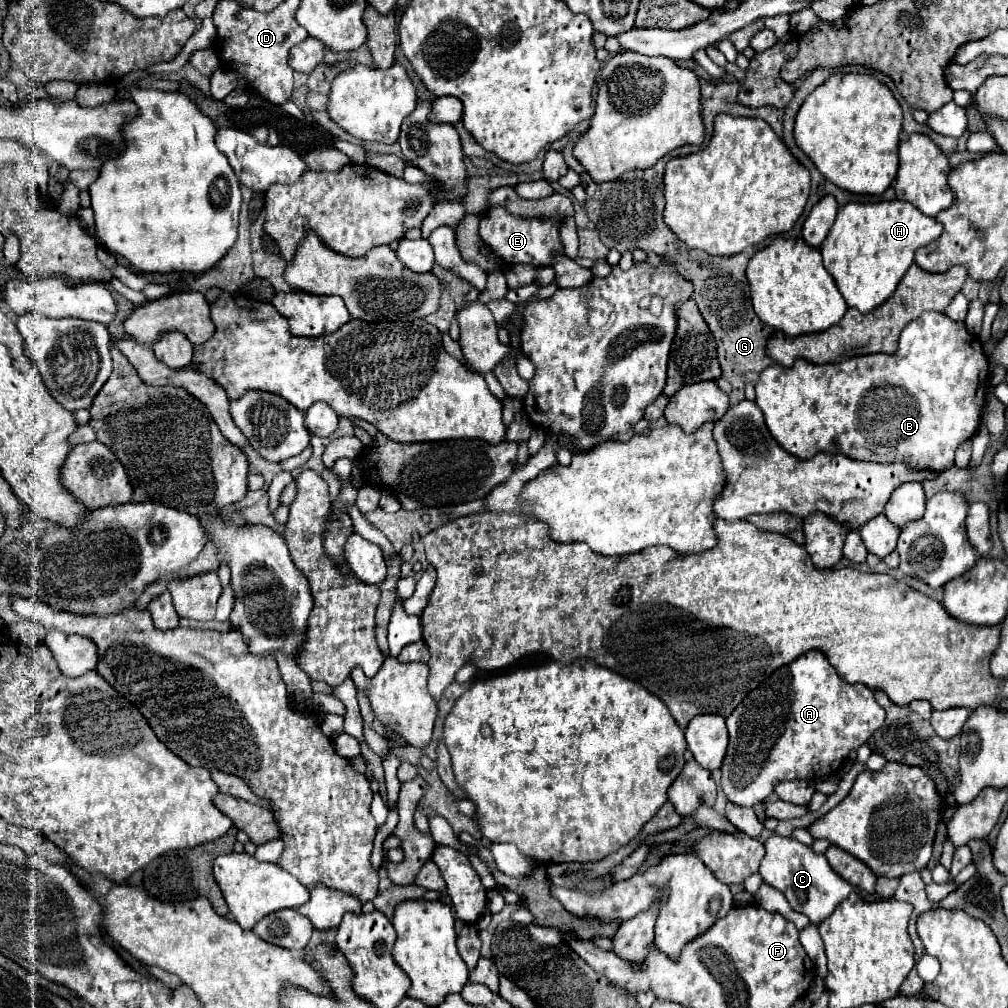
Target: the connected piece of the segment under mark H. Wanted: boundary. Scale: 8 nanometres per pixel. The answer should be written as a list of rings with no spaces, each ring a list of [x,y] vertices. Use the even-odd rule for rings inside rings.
[[[897,199],[895,201],[867,203],[867,205],[847,203],[845,207],[839,209],[837,219],[835,219],[829,235],[821,243],[821,255],[823,255],[825,269],[833,275],[847,305],[857,307],[861,313],[867,313],[867,311],[881,307],[893,295],[893,291],[897,289],[905,271],[911,267],[915,251],[919,247],[925,247],[925,245],[937,241],[941,231],[943,231],[943,225],[939,221],[935,221],[933,217],[921,215],[917,211],[917,207],[913,207],[911,203],[901,203]]]

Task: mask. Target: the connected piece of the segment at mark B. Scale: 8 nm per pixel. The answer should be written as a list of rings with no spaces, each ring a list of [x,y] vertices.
[[[927,311],[903,329],[901,339],[899,339],[899,349],[893,355],[883,355],[883,353],[861,355],[861,357],[845,359],[843,363],[829,363],[829,365],[813,365],[813,363],[807,363],[805,359],[797,359],[797,363],[789,369],[775,363],[761,371],[755,389],[757,389],[757,405],[765,415],[765,423],[771,435],[777,439],[777,443],[781,443],[781,447],[785,447],[785,451],[789,451],[791,455],[797,455],[799,459],[811,459],[819,451],[837,451],[843,455],[851,455],[851,459],[857,459],[857,461],[877,461],[877,463],[899,461],[899,463],[909,463],[911,467],[923,465],[923,467],[933,467],[935,471],[947,471],[953,467],[953,455],[957,447],[977,431],[983,405],[985,405],[985,373],[987,371],[989,371],[989,361],[981,351],[981,341],[967,331],[965,323],[953,321],[945,313]]]

